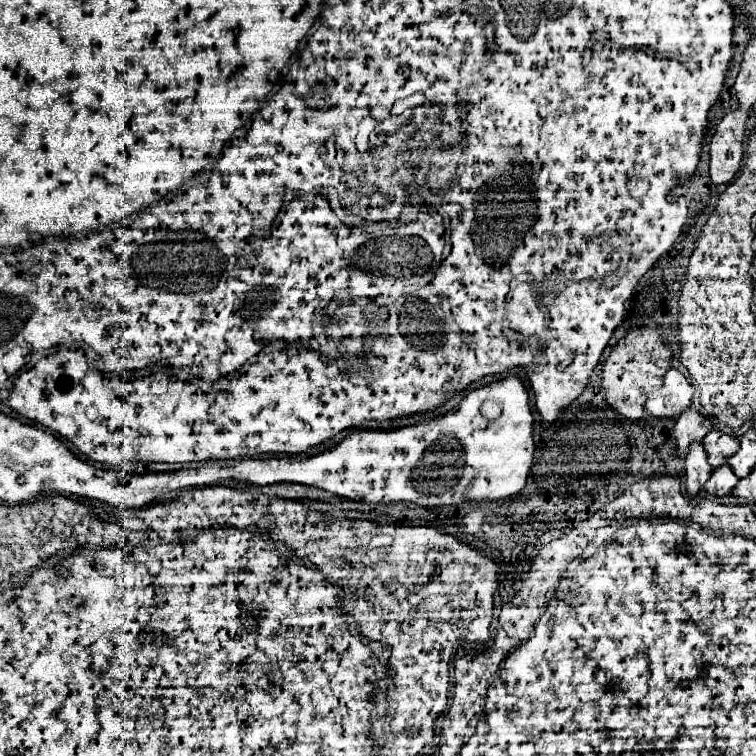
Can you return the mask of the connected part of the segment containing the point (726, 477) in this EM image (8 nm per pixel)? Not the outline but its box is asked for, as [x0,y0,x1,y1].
[706,467,738,497]

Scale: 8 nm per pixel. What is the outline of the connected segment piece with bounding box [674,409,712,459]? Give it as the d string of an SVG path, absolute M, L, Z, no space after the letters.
M694 409L686 411L676 419L674 425L674 437L676 437L676 453L680 459L684 459L690 451L692 443L702 443L702 439L712 431L712 423L696 413Z

